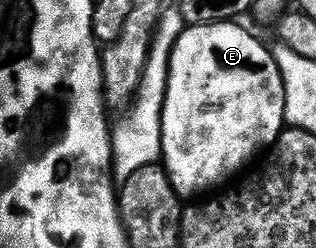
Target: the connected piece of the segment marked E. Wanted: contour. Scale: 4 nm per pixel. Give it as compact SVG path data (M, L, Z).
M223 22L187 27L170 56L170 77L166 83L162 115L162 160L176 194L186 202L221 189L221 184L232 179L257 152L273 149L287 127L286 87L273 51L269 47L266 49L240 25L238 22Z

